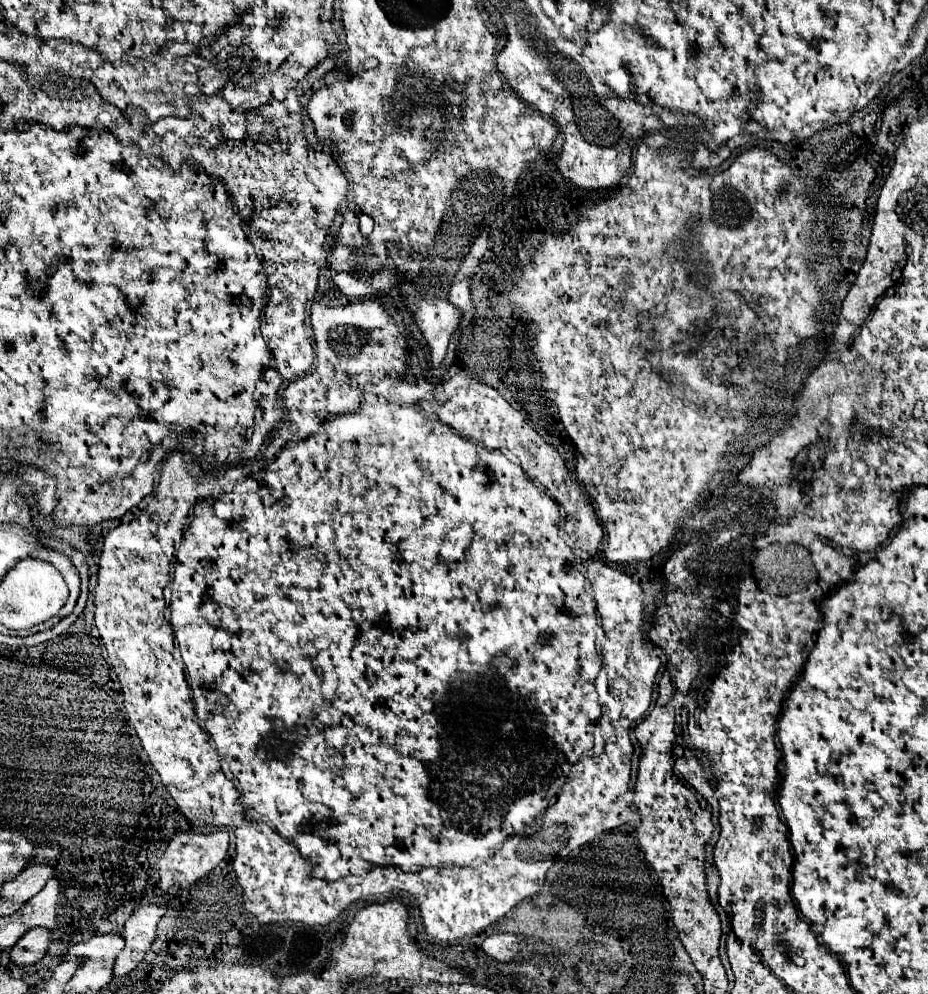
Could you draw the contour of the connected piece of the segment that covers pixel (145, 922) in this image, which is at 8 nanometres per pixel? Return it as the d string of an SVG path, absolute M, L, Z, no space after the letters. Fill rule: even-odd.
M141 906L125 922L125 928L121 930L121 936L125 940L125 948L115 958L113 978L125 976L141 962L145 952L151 948L157 922L161 920L163 914L165 914L165 906Z

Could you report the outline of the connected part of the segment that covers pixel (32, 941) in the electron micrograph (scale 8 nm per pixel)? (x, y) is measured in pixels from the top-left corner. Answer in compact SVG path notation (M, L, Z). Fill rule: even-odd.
M31 928L19 942L11 948L9 958L15 966L29 966L39 962L47 954L51 930L47 928Z

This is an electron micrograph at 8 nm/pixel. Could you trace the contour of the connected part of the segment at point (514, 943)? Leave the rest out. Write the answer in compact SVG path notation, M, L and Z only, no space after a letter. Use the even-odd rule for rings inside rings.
M491 934L483 940L481 948L497 962L511 962L519 950L519 938L515 934Z

